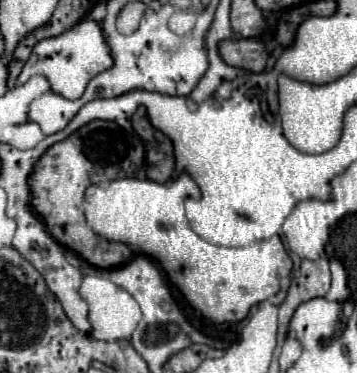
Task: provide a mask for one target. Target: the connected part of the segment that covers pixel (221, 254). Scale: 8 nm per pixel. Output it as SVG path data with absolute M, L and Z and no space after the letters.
M189 175L167 183L129 177L111 181L107 187L91 185L83 203L87 225L109 241L133 245L157 259L185 299L209 321L243 321L253 305L279 291L279 279L291 273L291 257L277 235L249 247L219 247L207 243L189 227L185 217L183 203L191 191L193 179Z

